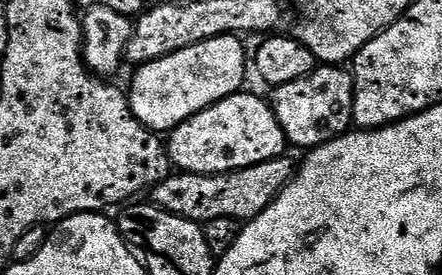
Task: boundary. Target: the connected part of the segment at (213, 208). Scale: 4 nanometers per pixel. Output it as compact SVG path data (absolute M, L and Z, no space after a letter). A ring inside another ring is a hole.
M288 156L276 157L267 163L252 165L246 169L238 169L235 173L215 173L212 177L202 173L183 173L174 172L166 181L161 181L158 185L153 186L151 190L152 204L158 205L160 209L165 209L169 213L174 213L180 217L186 217L189 221L204 223L211 219L223 219L230 217L242 223L251 221L258 217L270 203L283 191L287 182L293 180L295 176L294 162L289 162Z

